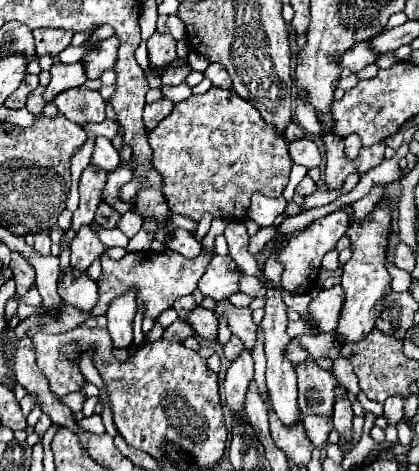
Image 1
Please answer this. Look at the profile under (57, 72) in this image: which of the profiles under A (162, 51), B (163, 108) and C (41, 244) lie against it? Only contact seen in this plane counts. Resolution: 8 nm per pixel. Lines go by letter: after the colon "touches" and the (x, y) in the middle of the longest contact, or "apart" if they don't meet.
A: apart
B: apart
C: apart

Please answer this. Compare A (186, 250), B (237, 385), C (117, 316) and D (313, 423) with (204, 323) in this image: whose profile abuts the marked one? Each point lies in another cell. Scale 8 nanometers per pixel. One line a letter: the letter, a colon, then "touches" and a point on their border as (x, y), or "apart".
A: apart
B: apart
C: apart
D: apart

